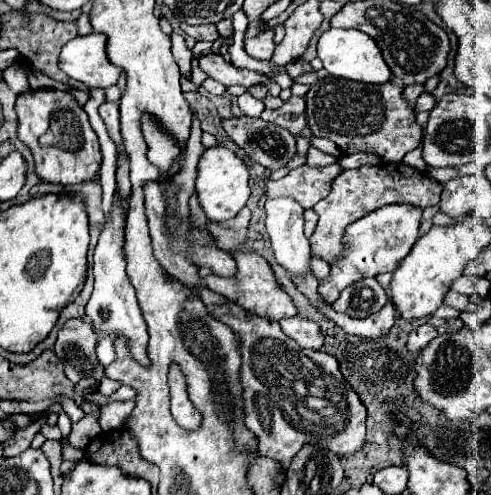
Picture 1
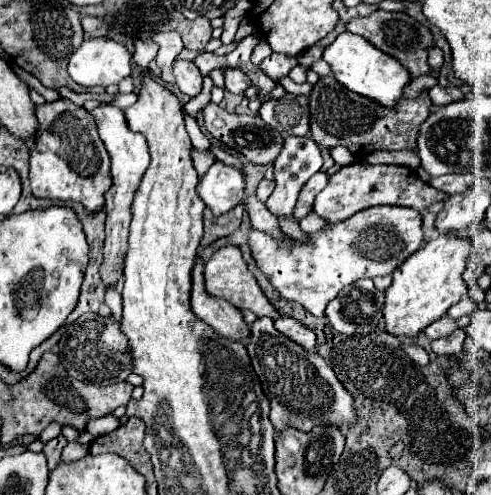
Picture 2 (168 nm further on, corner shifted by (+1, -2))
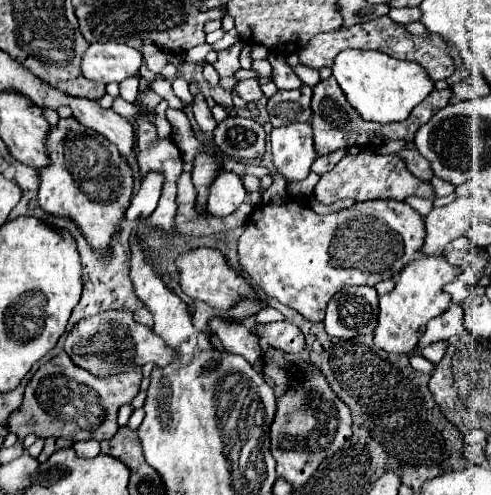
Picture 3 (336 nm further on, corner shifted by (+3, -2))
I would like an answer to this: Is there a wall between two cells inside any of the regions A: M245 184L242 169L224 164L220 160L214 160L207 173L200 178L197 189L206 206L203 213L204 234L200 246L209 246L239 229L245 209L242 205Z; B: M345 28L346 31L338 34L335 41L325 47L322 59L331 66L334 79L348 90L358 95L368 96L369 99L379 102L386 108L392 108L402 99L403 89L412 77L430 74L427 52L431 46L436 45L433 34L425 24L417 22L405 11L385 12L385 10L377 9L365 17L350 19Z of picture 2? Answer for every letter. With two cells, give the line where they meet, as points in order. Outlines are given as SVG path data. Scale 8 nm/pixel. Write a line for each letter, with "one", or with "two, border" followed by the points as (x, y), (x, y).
A: two, border (241, 204), (239, 203), (221, 215), (214, 215), (206, 209)
B: two, border (346, 31), (362, 35), (374, 47), (396, 59), (412, 76)

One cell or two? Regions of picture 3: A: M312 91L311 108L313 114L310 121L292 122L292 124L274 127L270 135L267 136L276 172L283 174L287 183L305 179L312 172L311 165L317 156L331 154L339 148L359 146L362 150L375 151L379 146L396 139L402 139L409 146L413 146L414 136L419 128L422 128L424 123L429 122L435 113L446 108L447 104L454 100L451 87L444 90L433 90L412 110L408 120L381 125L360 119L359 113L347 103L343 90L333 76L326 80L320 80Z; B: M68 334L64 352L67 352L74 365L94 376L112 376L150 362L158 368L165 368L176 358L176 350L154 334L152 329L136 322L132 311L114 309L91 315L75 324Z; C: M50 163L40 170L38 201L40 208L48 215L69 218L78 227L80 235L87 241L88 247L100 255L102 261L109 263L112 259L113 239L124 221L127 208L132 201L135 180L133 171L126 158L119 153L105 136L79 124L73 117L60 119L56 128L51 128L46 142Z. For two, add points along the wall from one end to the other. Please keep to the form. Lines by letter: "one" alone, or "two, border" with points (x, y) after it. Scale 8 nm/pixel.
A: two, border (310, 121), (313, 131), (314, 152), (317, 155)
B: one
C: one

